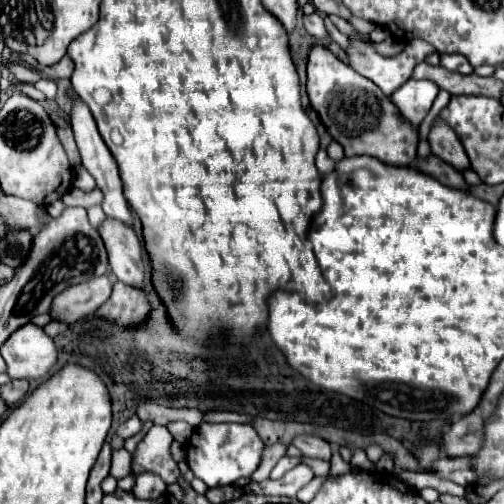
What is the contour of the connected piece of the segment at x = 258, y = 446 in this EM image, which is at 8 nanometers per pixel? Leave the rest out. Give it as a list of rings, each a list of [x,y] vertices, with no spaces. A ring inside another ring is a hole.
[[[201,424],[187,442],[187,464],[209,488],[225,486],[251,476],[259,468],[263,448],[265,444],[251,424]]]

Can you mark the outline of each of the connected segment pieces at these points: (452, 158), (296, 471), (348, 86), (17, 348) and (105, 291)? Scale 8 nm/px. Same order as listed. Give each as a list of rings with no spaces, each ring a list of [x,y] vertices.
[[[435,118],[433,126],[429,130],[429,144],[431,144],[433,154],[437,154],[441,160],[449,162],[457,170],[469,168],[467,154],[461,146],[457,134],[445,122],[439,122],[439,118]]]
[[[297,464],[295,468],[285,472],[281,478],[249,482],[245,490],[251,494],[265,494],[265,496],[295,496],[311,478],[313,478],[313,470],[305,464]]]
[[[313,44],[307,52],[307,96],[327,132],[345,148],[345,156],[369,154],[385,164],[413,164],[417,156],[415,128],[399,114],[379,86],[357,74],[321,44]]]
[[[33,322],[23,324],[1,348],[1,356],[7,364],[11,378],[39,378],[45,376],[57,362],[57,350],[53,340],[43,328]]]
[[[99,276],[91,282],[69,286],[53,300],[49,314],[53,318],[53,312],[59,312],[57,320],[71,324],[73,320],[79,320],[85,314],[95,312],[111,296],[111,286],[113,284],[109,276]]]

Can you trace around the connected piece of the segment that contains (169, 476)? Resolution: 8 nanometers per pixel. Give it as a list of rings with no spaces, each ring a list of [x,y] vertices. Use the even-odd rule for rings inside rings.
[[[151,426],[132,456],[132,473],[153,472],[161,476],[165,484],[177,482],[181,472],[169,450],[171,442],[173,438],[165,426]]]

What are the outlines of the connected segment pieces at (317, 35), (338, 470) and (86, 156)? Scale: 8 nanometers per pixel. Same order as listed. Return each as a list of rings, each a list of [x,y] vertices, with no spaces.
[[[313,12],[309,16],[305,14],[303,16],[303,26],[315,40],[321,40],[323,36],[327,36],[327,30],[325,30],[325,24],[323,24],[323,18],[321,18],[319,12]]]
[[[338,447],[333,448],[333,458],[331,458],[331,472],[329,474],[345,474],[345,472],[349,472],[351,470],[351,466],[347,464],[347,462],[343,462],[343,458],[339,453]]]
[[[77,104],[73,106],[71,110],[71,126],[73,126],[73,132],[75,132],[75,142],[77,142],[77,148],[79,148],[79,154],[81,154],[81,162],[83,166],[91,172],[91,176],[97,180],[97,186],[103,190],[105,194],[105,200],[103,200],[103,212],[111,218],[117,218],[117,220],[123,220],[127,224],[131,224],[131,212],[129,212],[129,206],[127,206],[127,200],[123,196],[123,184],[121,184],[121,178],[119,178],[119,170],[117,170],[117,164],[109,152],[109,148],[105,146],[103,138],[99,136],[99,130],[97,130],[97,124],[93,120],[93,114],[91,110],[87,108],[87,104]]]

